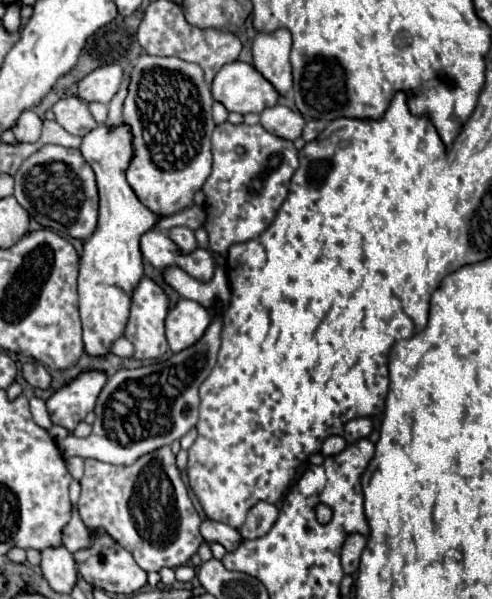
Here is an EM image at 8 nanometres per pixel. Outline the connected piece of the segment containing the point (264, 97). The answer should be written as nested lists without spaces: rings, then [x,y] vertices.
[[[234,61],[224,65],[212,83],[212,95],[228,111],[262,113],[266,107],[278,103],[278,91],[272,87],[254,65]]]

